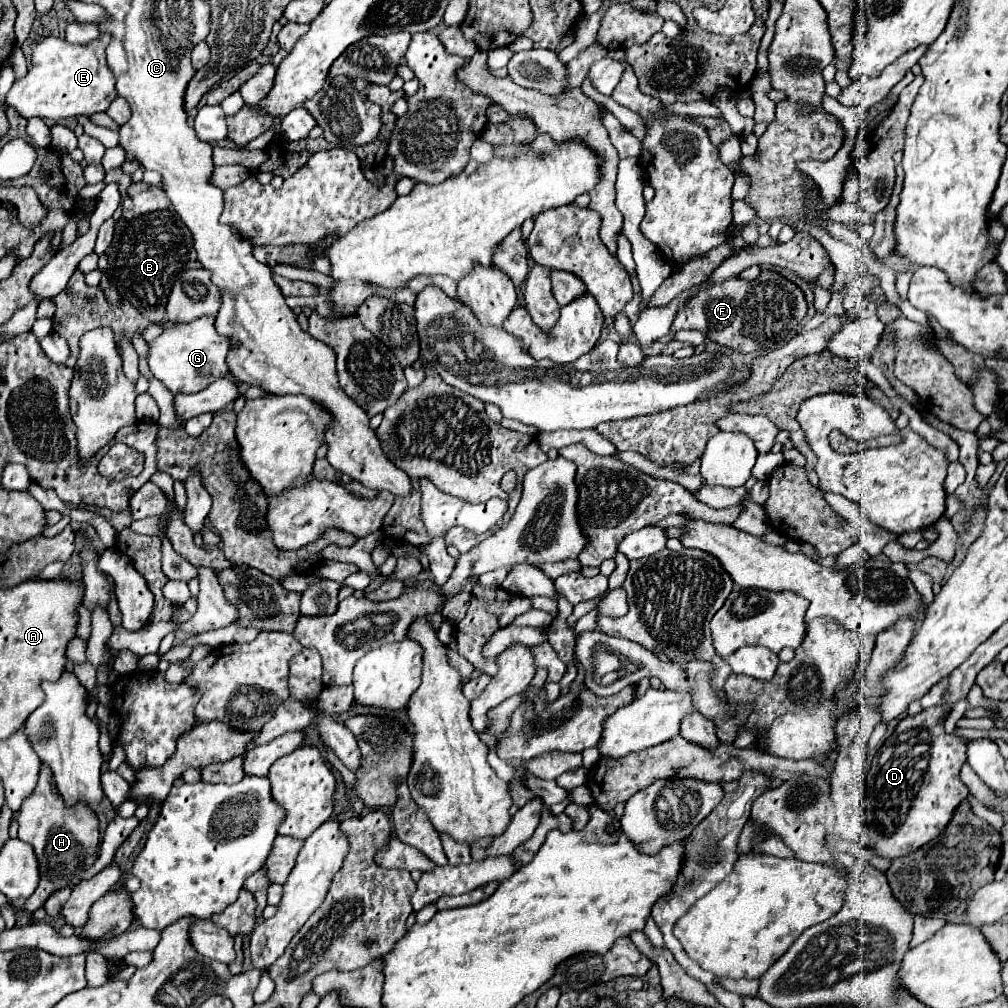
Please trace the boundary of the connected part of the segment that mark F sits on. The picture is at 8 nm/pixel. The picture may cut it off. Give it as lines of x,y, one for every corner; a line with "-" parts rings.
763,269
755,281
731,279
721,285
701,289
673,321
671,331
699,329
719,345
731,347
739,353
753,353
769,349
779,343
785,345
799,331
803,315
807,313
807,301
803,291
777,271

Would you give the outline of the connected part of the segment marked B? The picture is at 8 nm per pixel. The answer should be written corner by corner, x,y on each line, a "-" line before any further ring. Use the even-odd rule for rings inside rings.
133,183
123,201
123,217
115,223
113,243
105,251
109,283
121,297
127,297
139,313
155,323
165,317
165,303
177,275
185,269
199,267
191,233
175,211
167,211
169,205
167,195
159,187

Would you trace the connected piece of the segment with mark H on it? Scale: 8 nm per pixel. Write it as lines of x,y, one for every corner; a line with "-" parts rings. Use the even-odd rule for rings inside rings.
43,765
41,775
35,787
35,793
23,801
19,811
19,839
33,845
37,861
39,861
39,885
35,893
25,901
25,909
33,913
43,907
49,895
61,891
65,887
73,887
81,881
83,873
95,863
97,847
99,847
99,821
91,809
67,809
63,799
59,799
57,789
53,785
51,771

